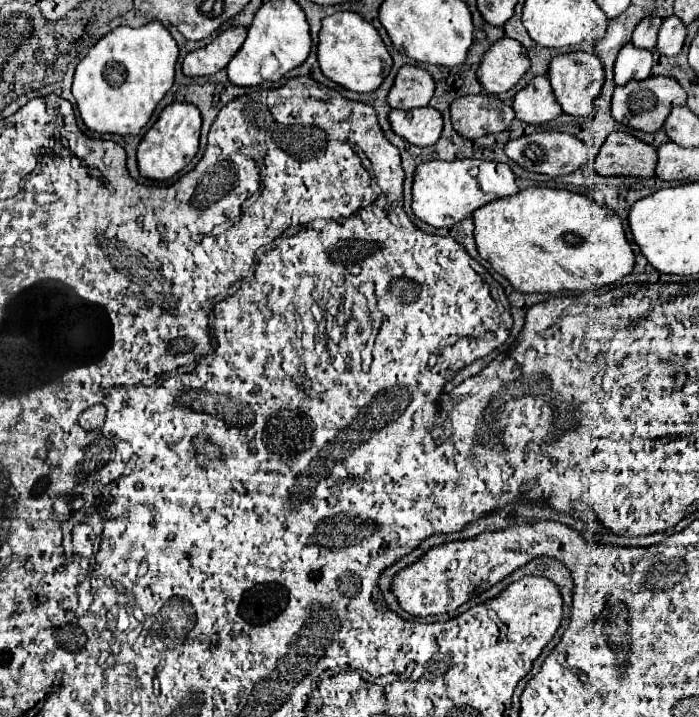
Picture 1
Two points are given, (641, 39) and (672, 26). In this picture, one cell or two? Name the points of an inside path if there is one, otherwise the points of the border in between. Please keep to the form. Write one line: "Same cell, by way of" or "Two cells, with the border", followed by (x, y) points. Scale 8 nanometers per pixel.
Two cells, with the border (656, 50), (656, 40), (657, 35), (659, 34), (662, 18)

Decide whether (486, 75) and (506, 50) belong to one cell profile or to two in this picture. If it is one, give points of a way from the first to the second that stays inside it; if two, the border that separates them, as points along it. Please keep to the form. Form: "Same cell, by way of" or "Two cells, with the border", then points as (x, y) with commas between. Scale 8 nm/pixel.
Same cell, by way of (500, 58)

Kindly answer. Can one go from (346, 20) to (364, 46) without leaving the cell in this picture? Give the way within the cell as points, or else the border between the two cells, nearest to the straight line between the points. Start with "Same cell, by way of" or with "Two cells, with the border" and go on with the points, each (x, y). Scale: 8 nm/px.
Same cell, by way of (358, 31)

